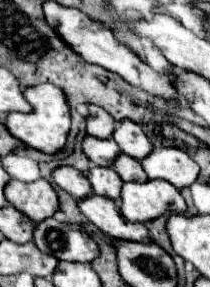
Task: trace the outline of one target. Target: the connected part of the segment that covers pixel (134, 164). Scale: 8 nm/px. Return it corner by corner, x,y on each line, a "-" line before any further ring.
119,154
119,156
115,158
115,162
113,162
113,170
115,170
125,182
129,182
129,180
145,182
145,180
147,180
147,174
145,174
145,170
141,168
139,160
129,158
127,154

